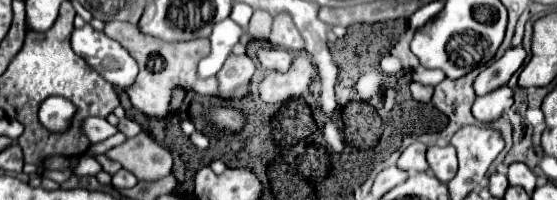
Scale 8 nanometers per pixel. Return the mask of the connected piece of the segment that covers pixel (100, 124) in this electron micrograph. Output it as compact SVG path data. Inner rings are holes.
M91 116L82 121L82 133L88 137L91 144L102 142L117 131L117 127L111 125L105 118Z

